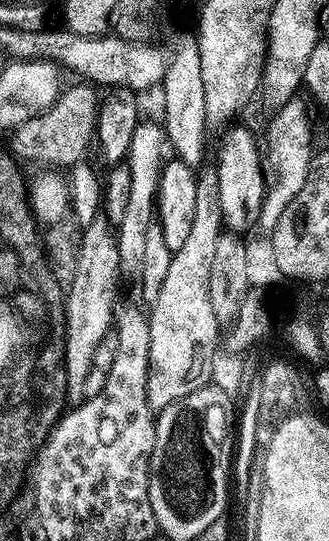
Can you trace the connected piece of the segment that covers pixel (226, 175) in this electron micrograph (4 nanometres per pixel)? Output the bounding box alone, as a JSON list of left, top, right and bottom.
[215,126,267,234]

